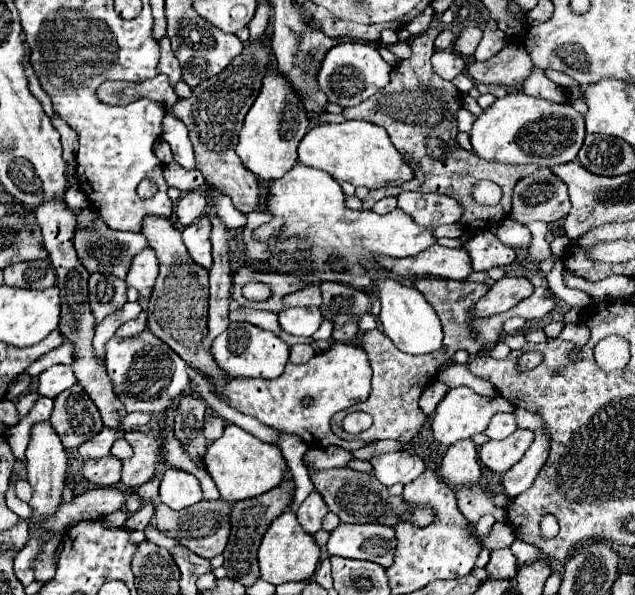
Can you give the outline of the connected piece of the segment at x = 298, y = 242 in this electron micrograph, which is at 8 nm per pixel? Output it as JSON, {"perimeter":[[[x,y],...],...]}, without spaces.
{"perimeter":[[[295,164],[283,178],[275,180],[269,190],[267,210],[271,216],[283,216],[285,228],[279,238],[267,242],[269,248],[281,252],[281,258],[271,258],[269,266],[283,272],[295,272],[301,278],[309,276],[309,268],[329,272],[331,254],[337,254],[337,264],[347,268],[351,264],[361,264],[367,270],[375,270],[375,256],[415,256],[437,240],[433,228],[423,228],[409,214],[395,208],[393,212],[381,216],[369,210],[347,210],[343,204],[341,186],[323,170],[315,170],[303,164]]]}

